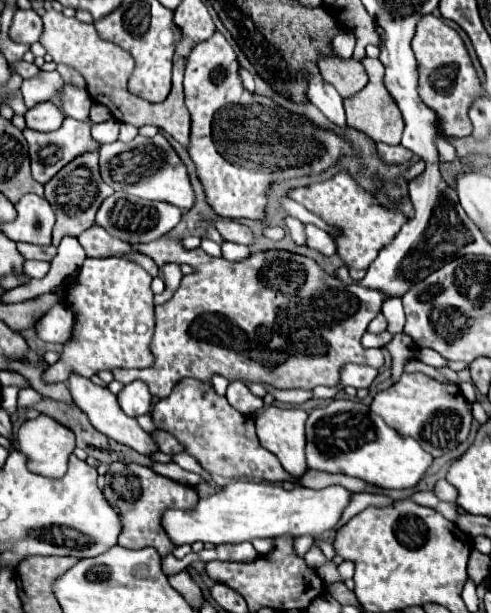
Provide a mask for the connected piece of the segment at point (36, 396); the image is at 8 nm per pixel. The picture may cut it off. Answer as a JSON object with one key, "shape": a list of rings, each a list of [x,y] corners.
{"shape":[[[27,388],[27,390],[19,390],[17,408],[19,408],[19,410],[27,410],[27,408],[31,408],[33,404],[37,404],[41,398],[43,398],[43,396],[41,396],[37,390],[33,390],[33,388]]]}

